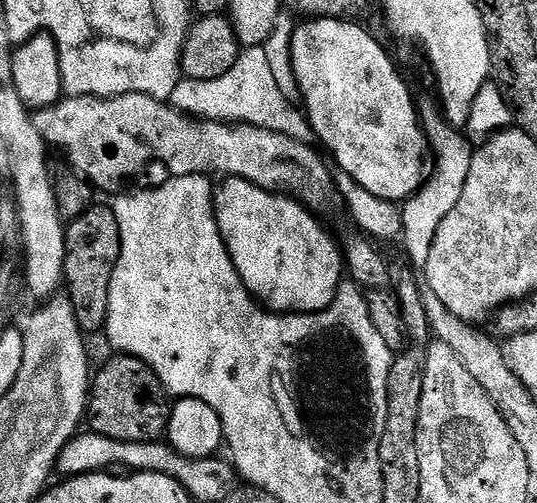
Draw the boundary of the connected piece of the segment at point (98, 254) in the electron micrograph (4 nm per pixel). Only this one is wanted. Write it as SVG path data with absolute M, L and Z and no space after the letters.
M99 204L92 205L80 218L70 219L66 231L62 285L65 287L65 297L73 304L77 324L84 335L91 336L98 330L100 333L107 325L109 284L113 280L113 268L117 268L121 232L114 209L110 205Z

